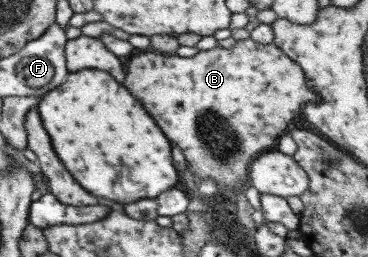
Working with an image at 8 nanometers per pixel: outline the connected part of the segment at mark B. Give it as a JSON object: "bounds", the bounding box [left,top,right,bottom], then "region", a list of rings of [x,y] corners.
{"bounds":[122,38,319,201],"region":[[[250,38],[235,41],[229,49],[215,46],[198,50],[191,57],[142,52],[129,59],[122,85],[142,103],[162,133],[174,141],[192,175],[199,182],[206,179],[214,182],[216,189],[222,189],[221,197],[231,201],[235,191],[248,184],[250,163],[264,152],[275,149],[288,121],[301,112],[304,103],[316,103],[319,99],[306,87],[303,71],[294,60],[273,43],[264,45]]]}

